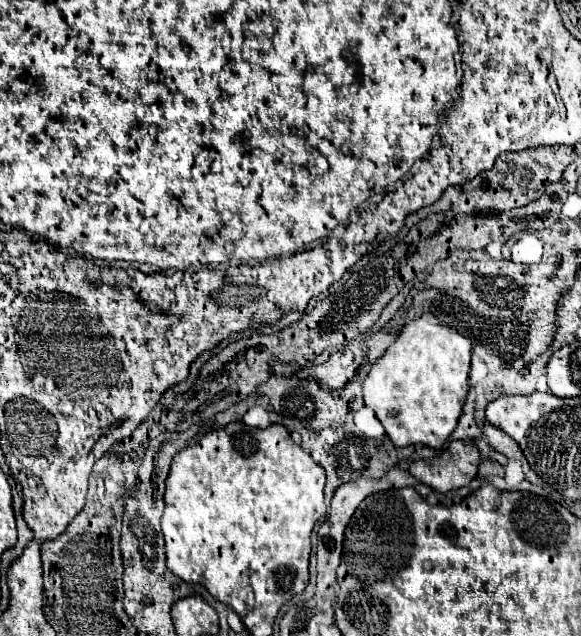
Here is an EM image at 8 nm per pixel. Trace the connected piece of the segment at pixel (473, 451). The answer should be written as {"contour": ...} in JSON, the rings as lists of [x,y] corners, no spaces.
{"contour":[[[454,440],[442,454],[412,462],[410,474],[438,492],[450,492],[466,486],[478,474],[480,462],[482,456],[474,440]]]}

